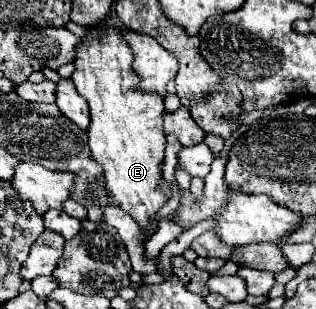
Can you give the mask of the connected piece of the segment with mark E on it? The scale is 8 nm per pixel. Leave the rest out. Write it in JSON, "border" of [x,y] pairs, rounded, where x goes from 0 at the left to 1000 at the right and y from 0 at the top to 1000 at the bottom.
{"border":[[[320,81],[332,100],[326,126],[282,126],[263,133],[256,159],[244,159],[237,191],[237,236],[231,236],[231,275],[250,294],[250,307],[282,333],[288,359],[288,405],[275,417],[282,437],[282,476],[301,521],[326,534],[332,553],[332,592],[351,618],[358,650],[427,709],[446,754],[478,741],[478,709],[491,689],[503,689],[509,670],[528,663],[528,638],[509,618],[509,534],[522,521],[522,469],[528,450],[516,437],[516,320],[497,301],[459,301],[434,288],[434,243],[415,230],[421,172],[402,152],[402,139],[383,126],[383,107],[364,100],[345,81]]]}

